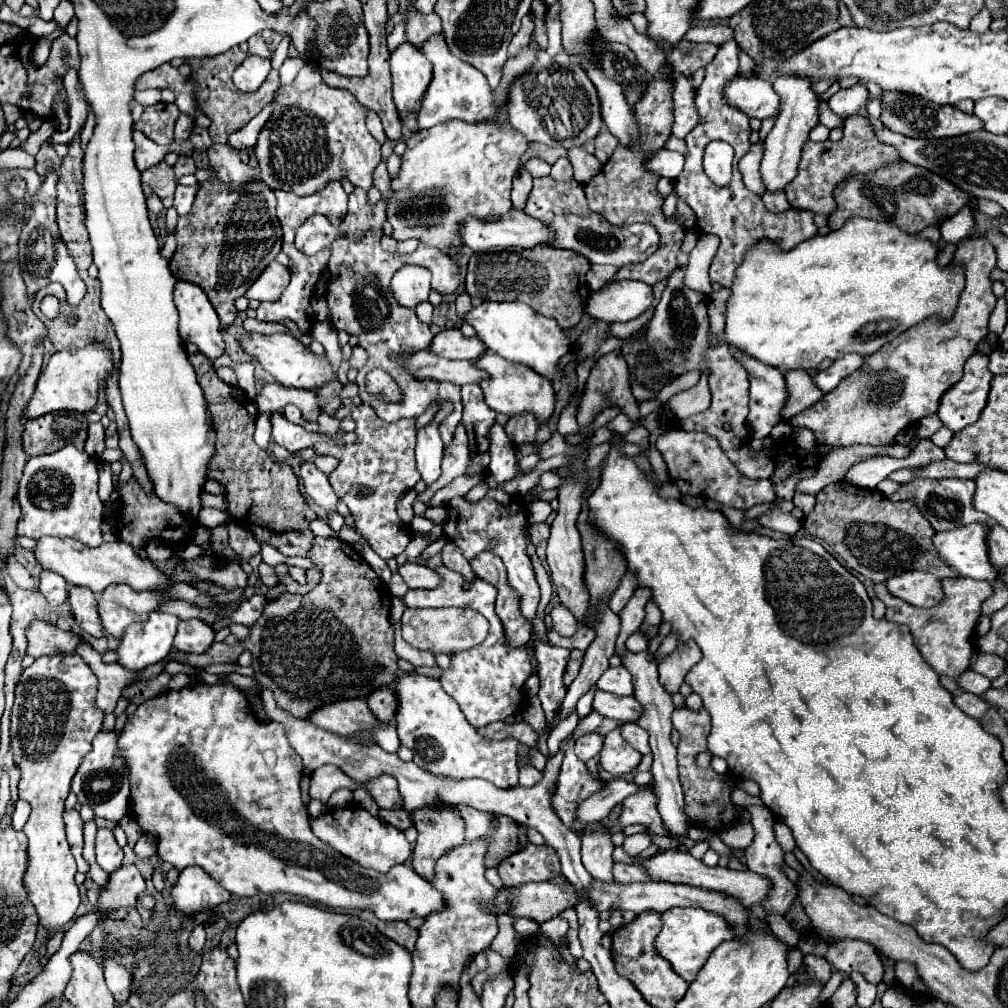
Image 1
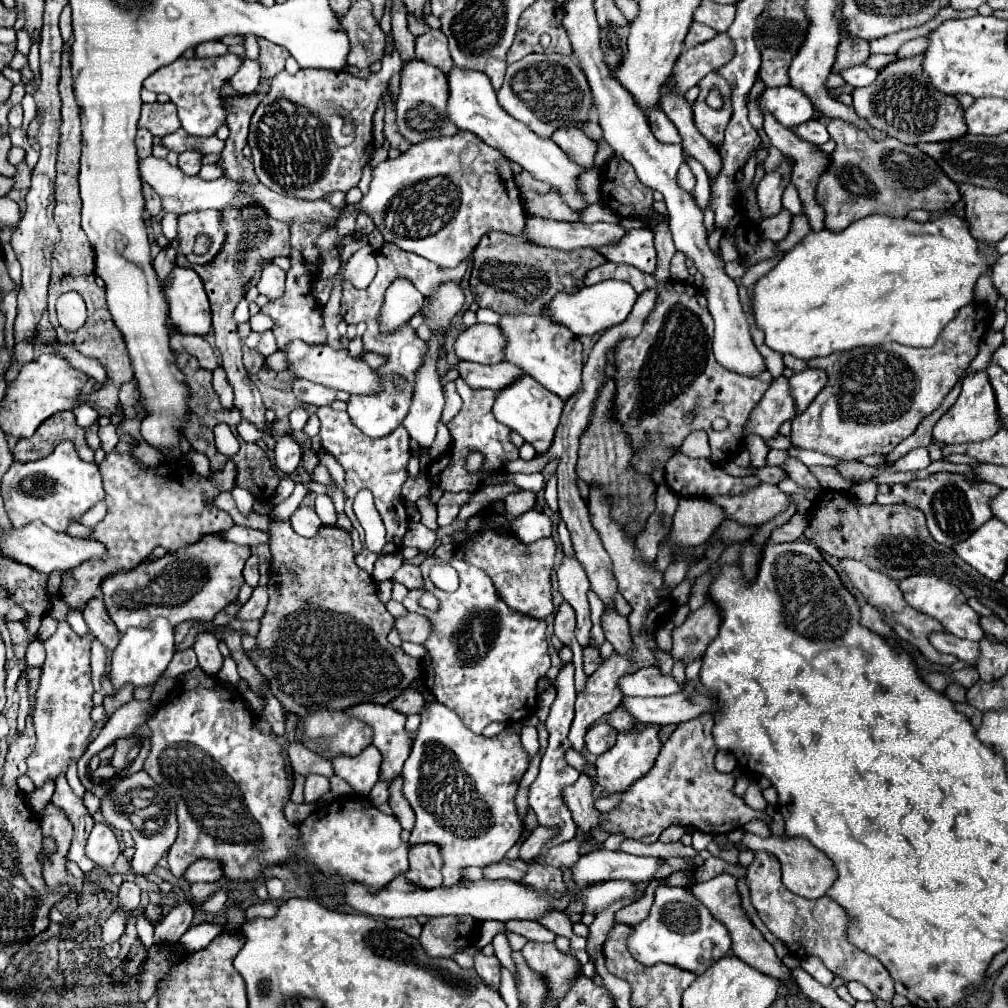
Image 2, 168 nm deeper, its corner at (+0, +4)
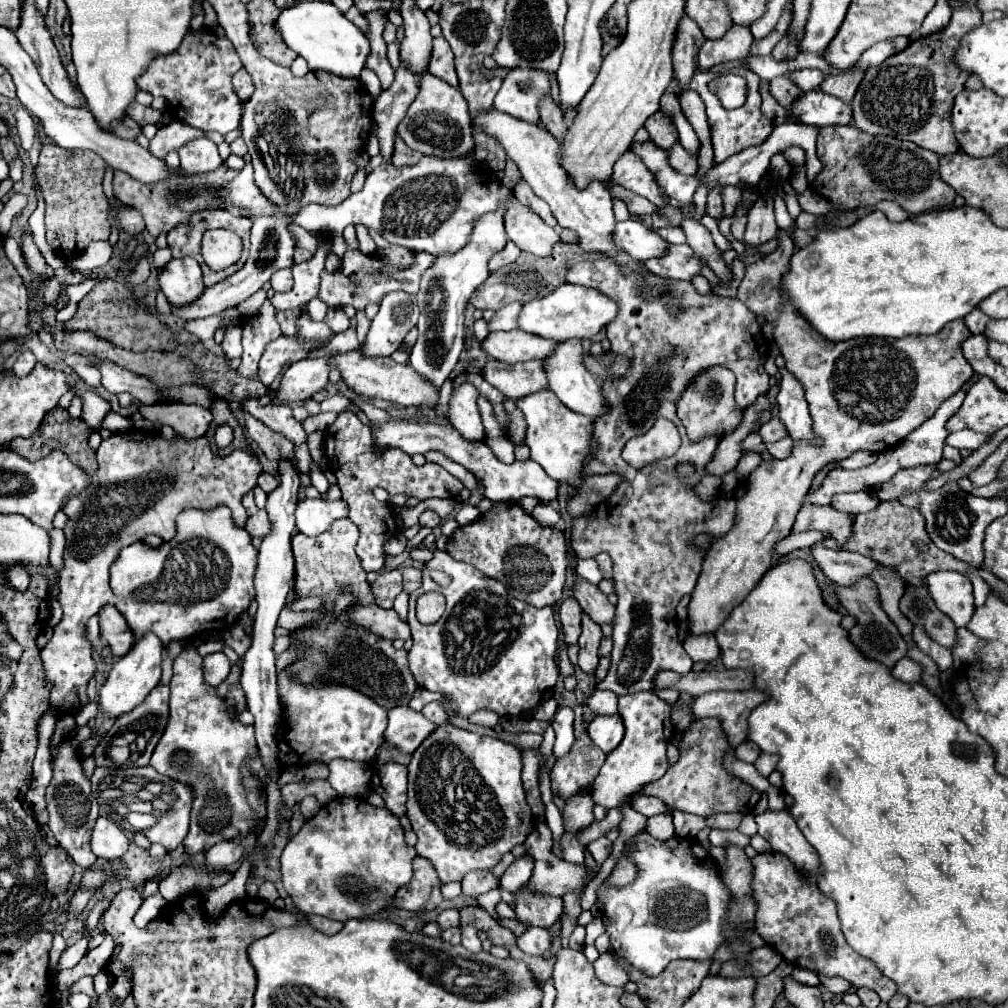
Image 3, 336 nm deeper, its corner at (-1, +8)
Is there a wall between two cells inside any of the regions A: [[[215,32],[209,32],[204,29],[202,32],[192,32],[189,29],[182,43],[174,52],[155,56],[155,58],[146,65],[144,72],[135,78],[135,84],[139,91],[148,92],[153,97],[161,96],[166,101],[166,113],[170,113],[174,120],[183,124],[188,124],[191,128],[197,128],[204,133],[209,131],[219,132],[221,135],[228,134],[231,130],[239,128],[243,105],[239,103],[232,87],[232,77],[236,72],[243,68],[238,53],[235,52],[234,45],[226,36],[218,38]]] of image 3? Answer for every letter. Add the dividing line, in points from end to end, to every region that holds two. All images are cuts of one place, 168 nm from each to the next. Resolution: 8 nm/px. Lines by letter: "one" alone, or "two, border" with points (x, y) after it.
A: one

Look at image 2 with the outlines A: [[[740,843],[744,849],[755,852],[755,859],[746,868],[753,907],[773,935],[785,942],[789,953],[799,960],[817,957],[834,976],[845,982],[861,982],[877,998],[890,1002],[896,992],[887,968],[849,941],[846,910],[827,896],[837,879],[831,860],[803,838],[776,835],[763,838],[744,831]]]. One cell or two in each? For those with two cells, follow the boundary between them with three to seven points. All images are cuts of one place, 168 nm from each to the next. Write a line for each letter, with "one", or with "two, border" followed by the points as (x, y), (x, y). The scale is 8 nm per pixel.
A: two, border (755, 852), (766, 850), (777, 860), (782, 882), (794, 893), (813, 900), (826, 895)

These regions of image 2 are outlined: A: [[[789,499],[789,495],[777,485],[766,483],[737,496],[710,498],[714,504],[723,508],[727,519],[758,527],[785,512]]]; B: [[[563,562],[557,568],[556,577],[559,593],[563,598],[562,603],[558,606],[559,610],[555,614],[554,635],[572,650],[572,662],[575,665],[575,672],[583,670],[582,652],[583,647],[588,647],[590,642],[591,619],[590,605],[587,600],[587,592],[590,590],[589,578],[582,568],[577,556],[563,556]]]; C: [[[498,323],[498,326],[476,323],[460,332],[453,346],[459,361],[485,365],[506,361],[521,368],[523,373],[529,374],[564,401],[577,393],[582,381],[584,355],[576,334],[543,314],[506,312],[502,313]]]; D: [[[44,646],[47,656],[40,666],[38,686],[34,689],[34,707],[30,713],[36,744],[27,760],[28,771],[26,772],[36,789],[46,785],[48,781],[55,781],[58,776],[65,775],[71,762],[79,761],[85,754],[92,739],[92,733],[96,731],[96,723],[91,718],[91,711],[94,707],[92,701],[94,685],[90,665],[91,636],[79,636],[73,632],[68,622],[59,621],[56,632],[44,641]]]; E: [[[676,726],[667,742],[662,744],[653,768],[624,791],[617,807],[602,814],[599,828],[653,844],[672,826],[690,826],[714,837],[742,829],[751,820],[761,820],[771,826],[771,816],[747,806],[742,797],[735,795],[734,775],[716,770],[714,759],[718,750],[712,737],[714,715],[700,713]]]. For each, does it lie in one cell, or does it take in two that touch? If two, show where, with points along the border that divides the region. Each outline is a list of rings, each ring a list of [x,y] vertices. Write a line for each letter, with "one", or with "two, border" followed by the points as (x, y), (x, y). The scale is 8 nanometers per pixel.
A: one
B: two, border (563, 601), (566, 601), (572, 607), (575, 615), (575, 638), (582, 647)
C: two, border (498, 326), (503, 337), (504, 360)
D: one
E: one

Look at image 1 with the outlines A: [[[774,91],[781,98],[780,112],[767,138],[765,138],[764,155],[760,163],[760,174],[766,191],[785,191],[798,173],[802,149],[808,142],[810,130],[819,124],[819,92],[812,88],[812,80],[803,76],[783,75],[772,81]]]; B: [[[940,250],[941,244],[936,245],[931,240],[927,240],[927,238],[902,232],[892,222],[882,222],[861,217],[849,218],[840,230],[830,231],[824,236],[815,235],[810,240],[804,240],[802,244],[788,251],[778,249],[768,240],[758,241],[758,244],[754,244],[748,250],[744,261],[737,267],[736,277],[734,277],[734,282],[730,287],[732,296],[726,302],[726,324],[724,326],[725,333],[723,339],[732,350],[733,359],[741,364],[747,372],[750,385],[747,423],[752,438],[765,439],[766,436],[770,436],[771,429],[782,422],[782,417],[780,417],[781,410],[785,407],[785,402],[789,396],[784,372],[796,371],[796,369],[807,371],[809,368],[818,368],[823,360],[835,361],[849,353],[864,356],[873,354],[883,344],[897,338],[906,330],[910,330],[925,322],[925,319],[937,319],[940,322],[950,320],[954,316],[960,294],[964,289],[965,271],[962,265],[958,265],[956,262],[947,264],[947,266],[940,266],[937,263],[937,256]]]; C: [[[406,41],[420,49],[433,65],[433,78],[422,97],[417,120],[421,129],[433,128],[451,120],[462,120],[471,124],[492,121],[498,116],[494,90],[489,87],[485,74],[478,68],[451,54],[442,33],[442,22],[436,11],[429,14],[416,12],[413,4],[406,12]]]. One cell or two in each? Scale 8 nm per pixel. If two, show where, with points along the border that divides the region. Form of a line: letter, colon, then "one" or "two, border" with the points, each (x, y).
A: one
B: two, border (732, 350), (742, 350), (762, 362), (779, 368), (783, 372)
C: two, border (441, 33), (431, 35), (423, 43), (421, 49)

